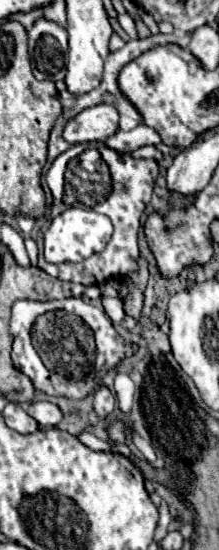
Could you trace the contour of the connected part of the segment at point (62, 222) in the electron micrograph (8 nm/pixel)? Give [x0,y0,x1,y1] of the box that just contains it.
[45,207,109,263]

